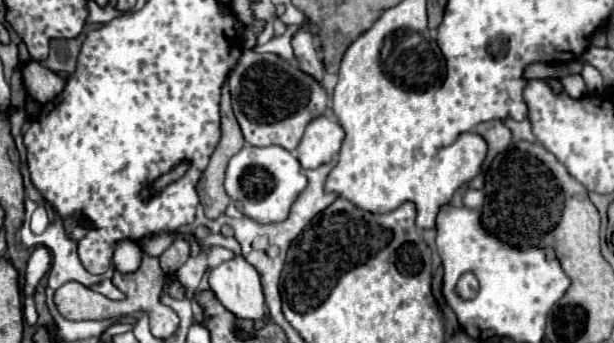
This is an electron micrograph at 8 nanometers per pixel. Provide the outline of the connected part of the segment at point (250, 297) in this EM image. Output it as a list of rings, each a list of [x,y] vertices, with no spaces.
[[[235,253],[233,259],[223,261],[209,273],[209,287],[231,313],[255,321],[255,325],[265,325],[259,273],[241,253]]]

